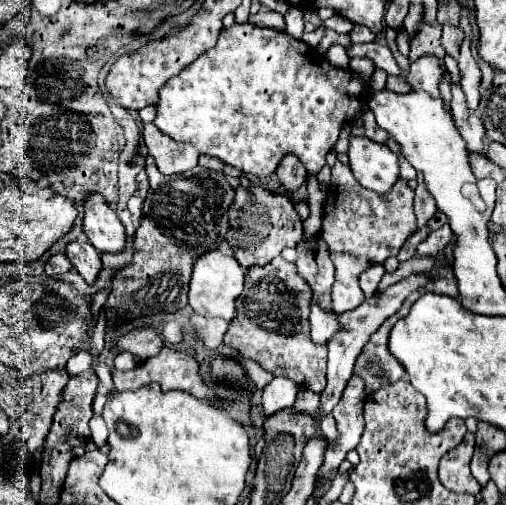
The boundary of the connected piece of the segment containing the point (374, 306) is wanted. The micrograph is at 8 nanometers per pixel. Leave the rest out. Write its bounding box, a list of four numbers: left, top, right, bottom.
[320,273,432,415]

